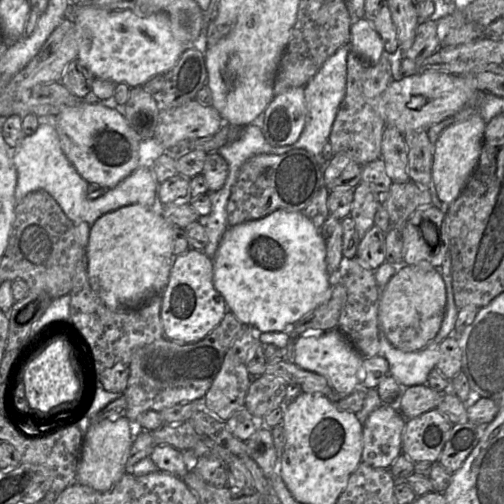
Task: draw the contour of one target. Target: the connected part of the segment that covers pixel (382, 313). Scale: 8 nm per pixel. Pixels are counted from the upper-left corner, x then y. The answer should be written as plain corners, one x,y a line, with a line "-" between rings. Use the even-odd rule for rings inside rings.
430,265
403,266
397,270
396,274
391,277
389,282
380,291
380,299
378,304
378,323
379,332
382,332
387,340
396,348
403,351
419,351
425,348
437,335
446,308
446,287
438,268
-
413,327
417,334
411,340
405,340
404,331

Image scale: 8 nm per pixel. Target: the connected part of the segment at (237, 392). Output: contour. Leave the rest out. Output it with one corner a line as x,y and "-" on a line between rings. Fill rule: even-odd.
227,351
221,368
202,399
202,407
226,421
234,412
245,407
246,394
253,377
246,364

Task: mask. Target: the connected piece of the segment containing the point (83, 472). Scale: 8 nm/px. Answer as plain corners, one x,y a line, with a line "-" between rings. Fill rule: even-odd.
126,416
94,420
84,435
76,482
98,492
111,490
128,471
127,460
136,430
135,425

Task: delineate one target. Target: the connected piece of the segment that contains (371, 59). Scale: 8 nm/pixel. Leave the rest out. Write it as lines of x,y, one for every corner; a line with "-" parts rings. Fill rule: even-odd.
364,18
351,26
350,46
352,52
370,65
376,65
384,52
384,44
380,35

